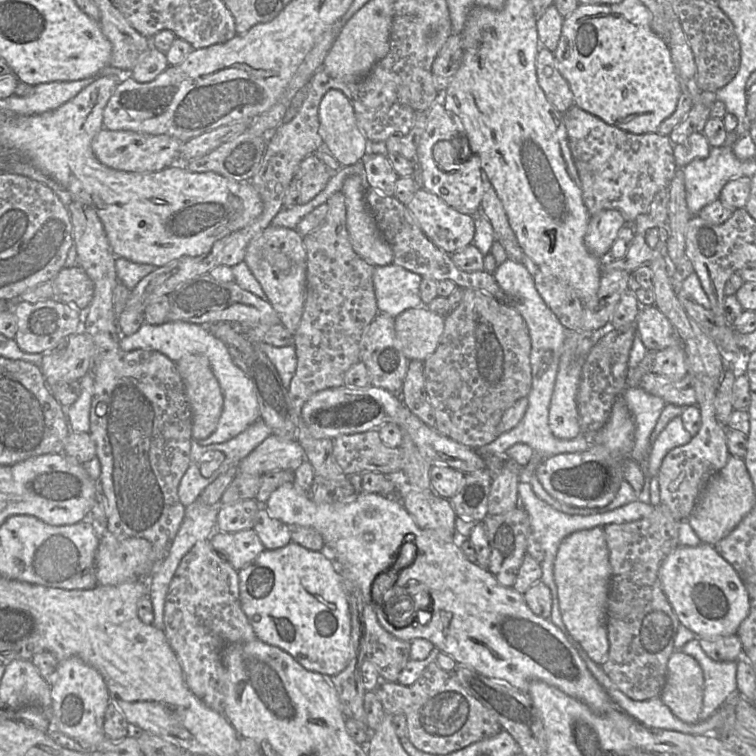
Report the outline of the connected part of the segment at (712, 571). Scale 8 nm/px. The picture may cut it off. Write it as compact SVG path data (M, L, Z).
M700 543L697 546L682 546L678 545L662 562L659 569L659 577L661 581L662 590L664 591L670 605L672 606L680 624L692 631L697 638L715 637L715 636L728 636L736 634L740 624L747 617L749 613L749 594L748 591L739 577L736 570L728 563L715 549L714 546L709 544Z

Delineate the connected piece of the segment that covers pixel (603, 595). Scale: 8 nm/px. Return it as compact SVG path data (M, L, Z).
M603 527L580 530L567 536L558 547L553 576L565 627L593 662L603 664L609 652L606 605L611 578L609 551Z

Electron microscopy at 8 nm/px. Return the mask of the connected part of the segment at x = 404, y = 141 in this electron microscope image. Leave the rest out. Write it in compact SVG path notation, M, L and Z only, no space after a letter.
M428 111L417 112L414 124L406 135L393 135L385 141L386 154L398 153L412 163L412 177L418 189L423 188L423 181L417 148L427 125L427 115Z

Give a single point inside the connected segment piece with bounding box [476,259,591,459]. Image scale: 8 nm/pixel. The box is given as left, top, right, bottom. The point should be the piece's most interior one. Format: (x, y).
(547, 334)

